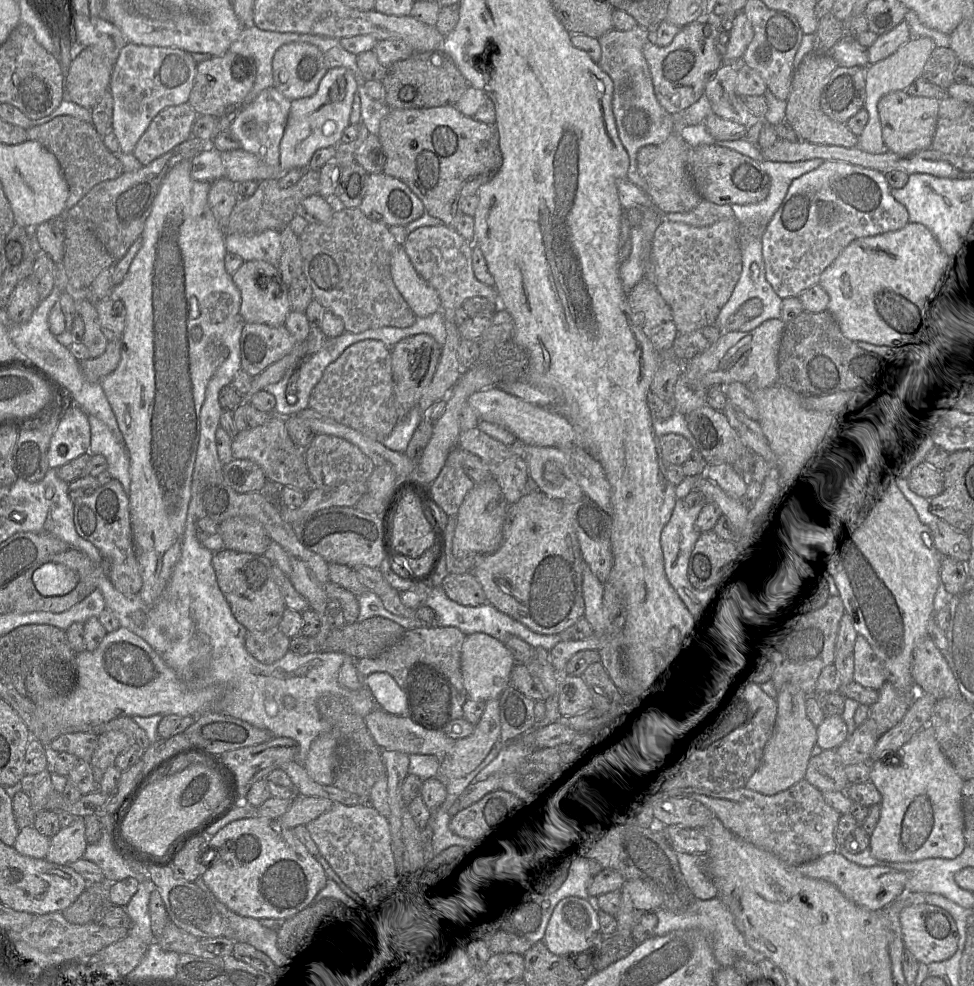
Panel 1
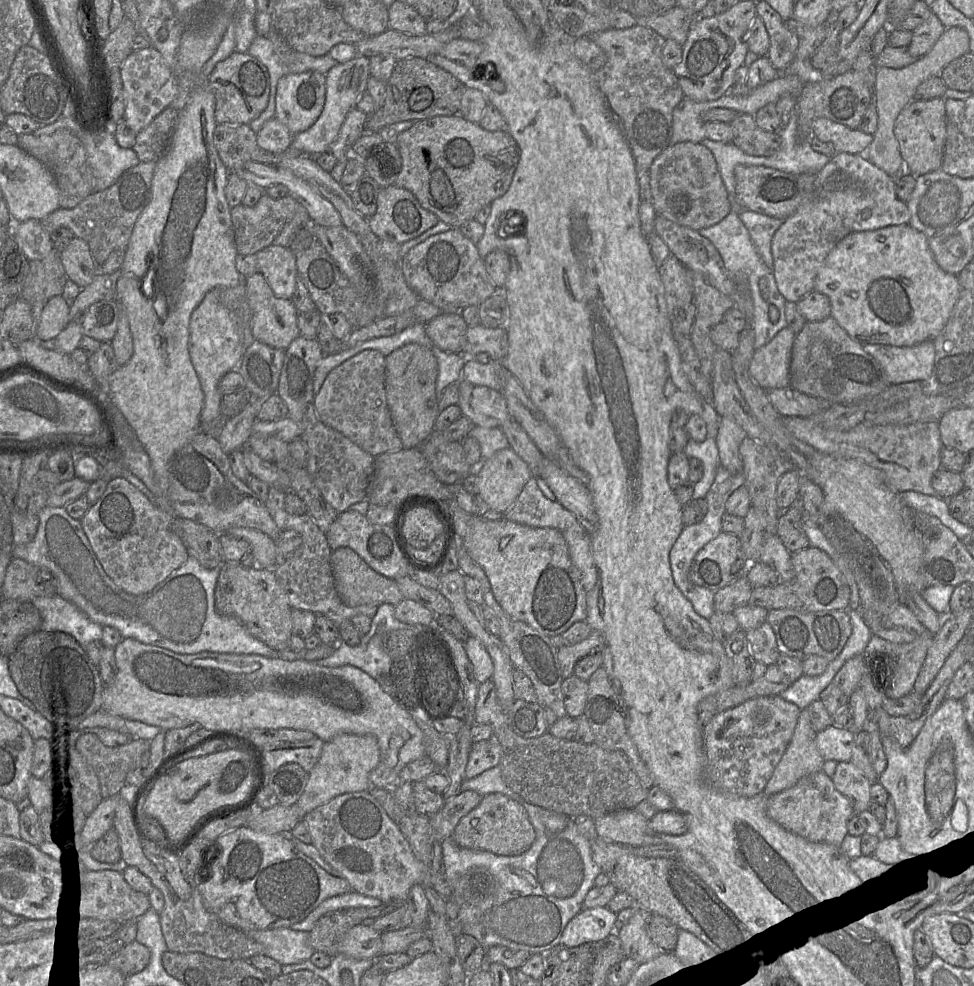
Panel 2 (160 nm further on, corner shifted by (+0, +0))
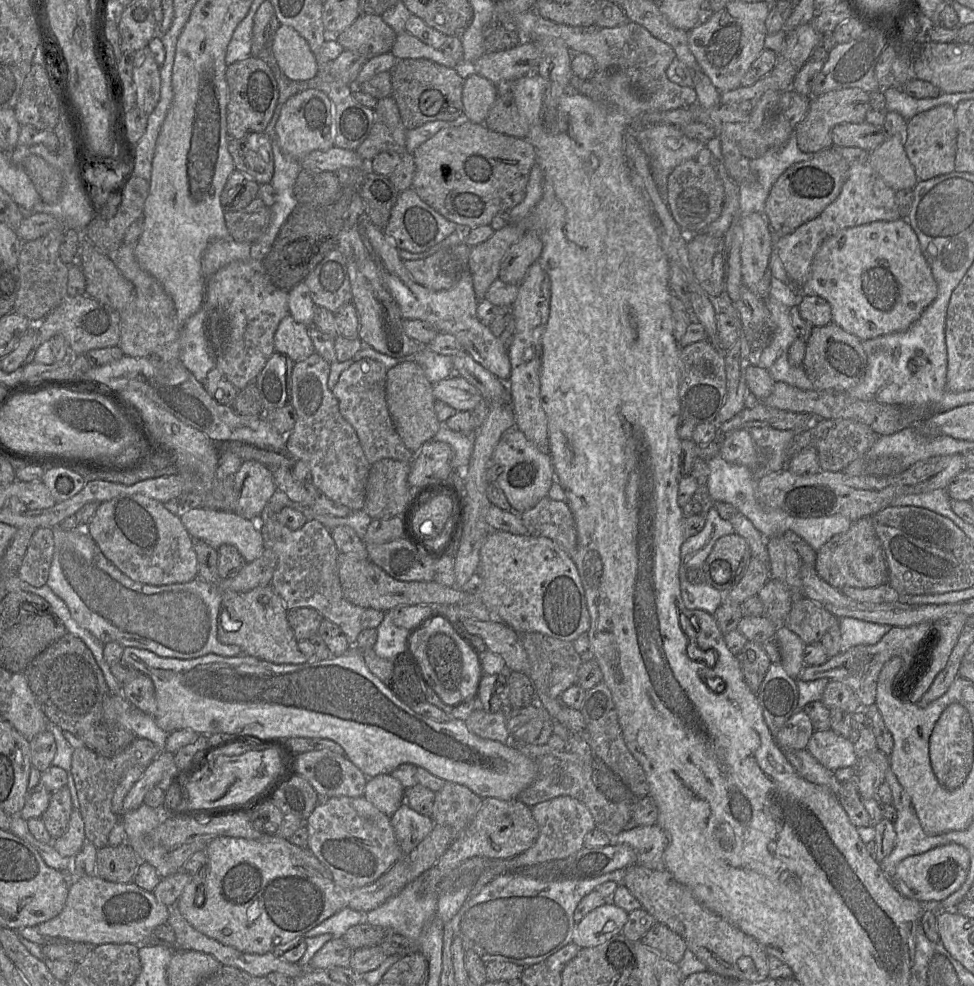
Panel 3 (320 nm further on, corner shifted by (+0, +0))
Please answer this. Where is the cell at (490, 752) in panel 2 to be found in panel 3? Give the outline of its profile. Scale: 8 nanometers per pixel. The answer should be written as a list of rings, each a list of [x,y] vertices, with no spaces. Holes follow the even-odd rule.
[[[481,708],[475,709],[465,720],[470,732],[484,739],[510,744],[510,733],[506,727],[505,711],[487,713]]]

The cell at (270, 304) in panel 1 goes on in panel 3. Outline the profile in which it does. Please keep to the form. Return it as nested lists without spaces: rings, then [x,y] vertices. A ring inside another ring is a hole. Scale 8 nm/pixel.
[[[290,314],[284,317],[274,335],[275,352],[289,357],[294,363],[307,359],[315,352],[313,343],[308,335],[308,329],[309,327],[296,322]]]

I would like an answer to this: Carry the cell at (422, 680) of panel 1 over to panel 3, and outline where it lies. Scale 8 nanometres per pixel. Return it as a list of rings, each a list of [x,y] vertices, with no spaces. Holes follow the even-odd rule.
[[[446,634],[431,636],[426,643],[426,655],[439,683],[456,692],[462,678],[462,655],[455,641]]]

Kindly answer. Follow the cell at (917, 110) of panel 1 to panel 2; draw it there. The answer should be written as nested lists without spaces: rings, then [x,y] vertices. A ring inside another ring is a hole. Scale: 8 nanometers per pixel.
[[[938,97],[910,102],[895,120],[894,135],[907,173],[918,177],[939,170],[946,141],[945,100]]]

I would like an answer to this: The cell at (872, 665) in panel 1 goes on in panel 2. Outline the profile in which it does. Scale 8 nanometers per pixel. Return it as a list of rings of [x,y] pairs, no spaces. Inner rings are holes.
[[[927,631],[910,643],[898,644],[873,634],[863,655],[866,659],[867,671],[871,673],[874,658],[877,656],[881,658],[880,675],[879,678],[877,680],[874,679],[874,681],[877,687],[881,689],[887,697],[897,699],[913,691],[914,683],[924,663],[933,635],[934,634]]]

